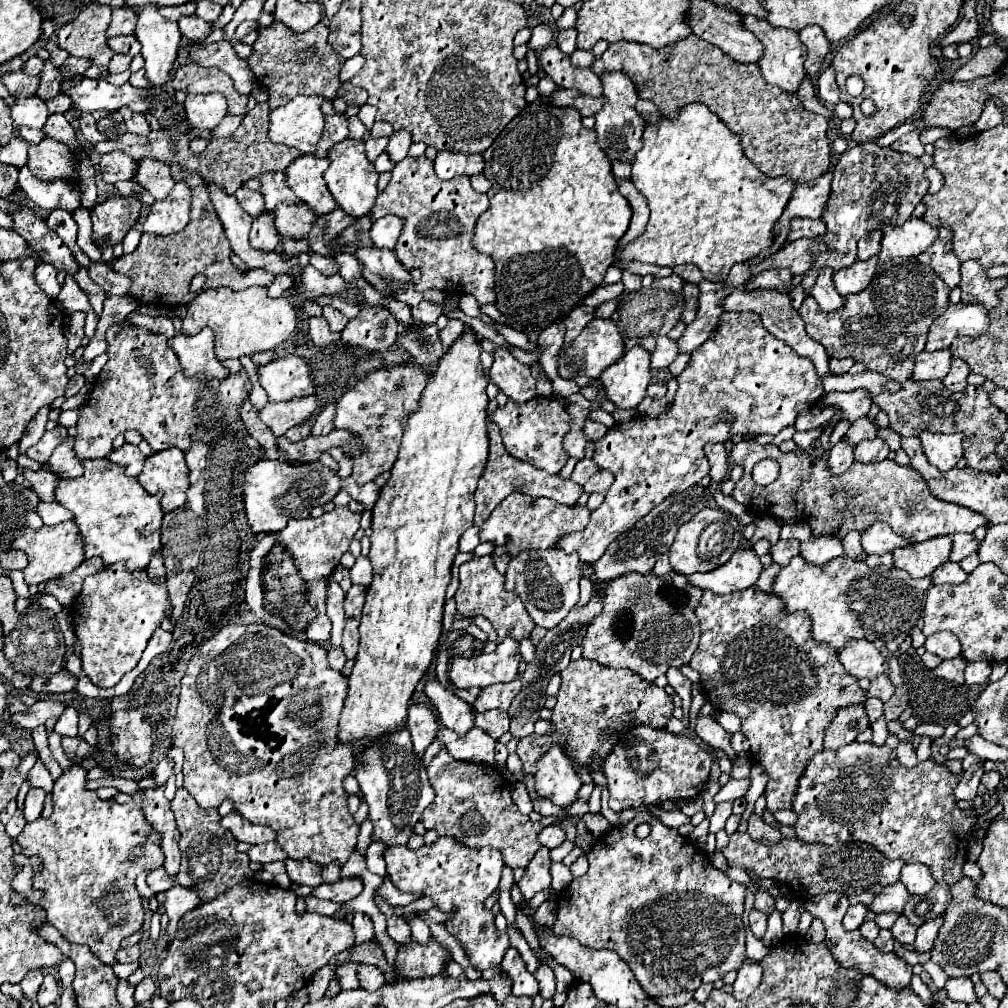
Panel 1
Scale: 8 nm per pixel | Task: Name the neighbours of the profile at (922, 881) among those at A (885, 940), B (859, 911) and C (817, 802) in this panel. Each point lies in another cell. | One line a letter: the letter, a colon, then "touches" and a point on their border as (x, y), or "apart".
A: apart
B: apart
C: touches (926, 867)

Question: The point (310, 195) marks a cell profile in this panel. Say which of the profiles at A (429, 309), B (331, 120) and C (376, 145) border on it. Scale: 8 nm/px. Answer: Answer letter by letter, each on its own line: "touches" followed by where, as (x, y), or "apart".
A: apart
B: touches (319, 156)
C: apart

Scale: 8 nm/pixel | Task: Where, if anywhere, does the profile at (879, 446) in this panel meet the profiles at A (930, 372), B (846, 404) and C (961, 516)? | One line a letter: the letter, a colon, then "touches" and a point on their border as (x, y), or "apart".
A: apart
B: apart
C: touches (870, 462)

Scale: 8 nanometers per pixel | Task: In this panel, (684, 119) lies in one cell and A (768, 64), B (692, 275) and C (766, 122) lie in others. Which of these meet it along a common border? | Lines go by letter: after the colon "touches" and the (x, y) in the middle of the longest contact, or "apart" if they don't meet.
A: apart
B: touches (694, 265)
C: touches (736, 135)

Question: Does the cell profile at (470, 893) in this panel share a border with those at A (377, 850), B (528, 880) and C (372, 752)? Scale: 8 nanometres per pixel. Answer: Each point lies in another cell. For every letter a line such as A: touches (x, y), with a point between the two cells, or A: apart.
A: touches (385, 863)
B: apart
C: touches (397, 845)

